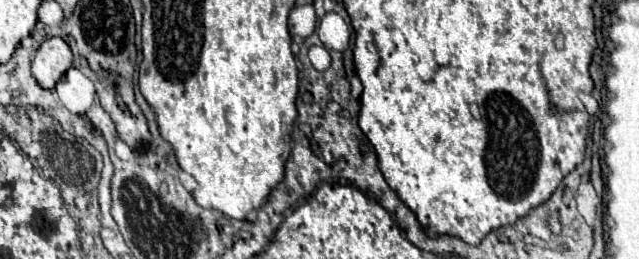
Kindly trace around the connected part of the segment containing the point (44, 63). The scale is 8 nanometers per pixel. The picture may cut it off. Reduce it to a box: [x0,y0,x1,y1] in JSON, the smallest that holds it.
[31,37,73,89]

